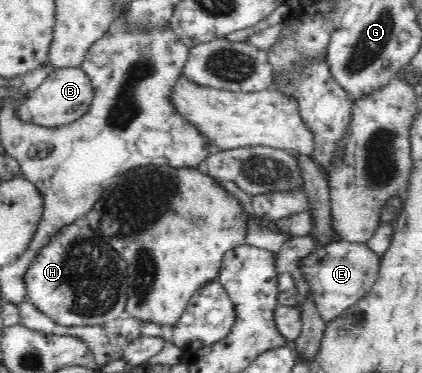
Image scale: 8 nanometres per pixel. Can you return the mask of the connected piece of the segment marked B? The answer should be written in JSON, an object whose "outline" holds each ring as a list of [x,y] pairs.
{"outline":[[[81,67],[55,68],[18,107],[17,118],[42,127],[62,127],[88,113],[94,97],[94,86]]]}

